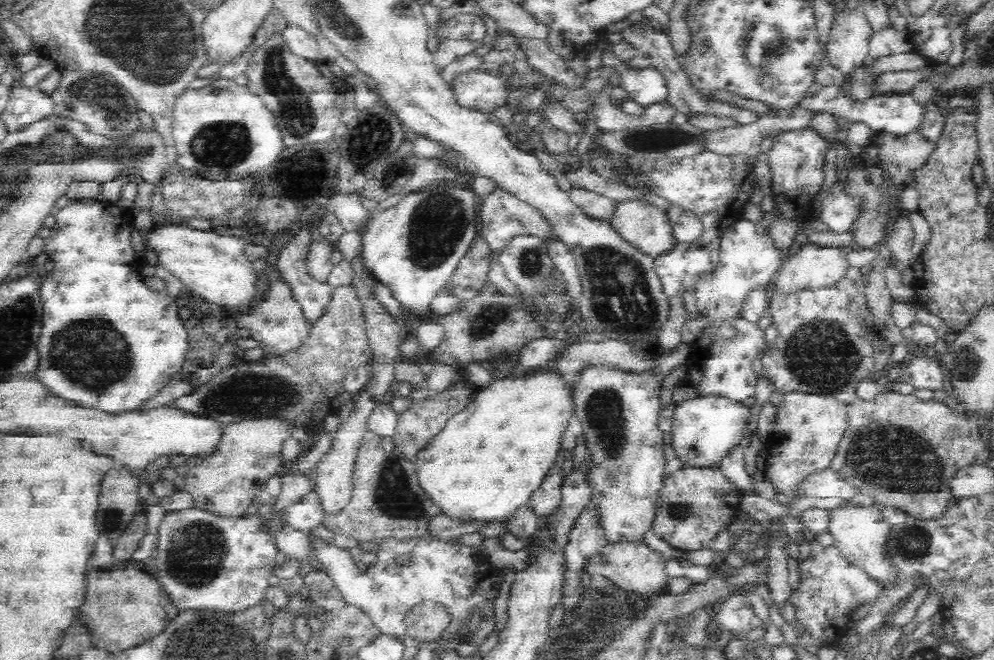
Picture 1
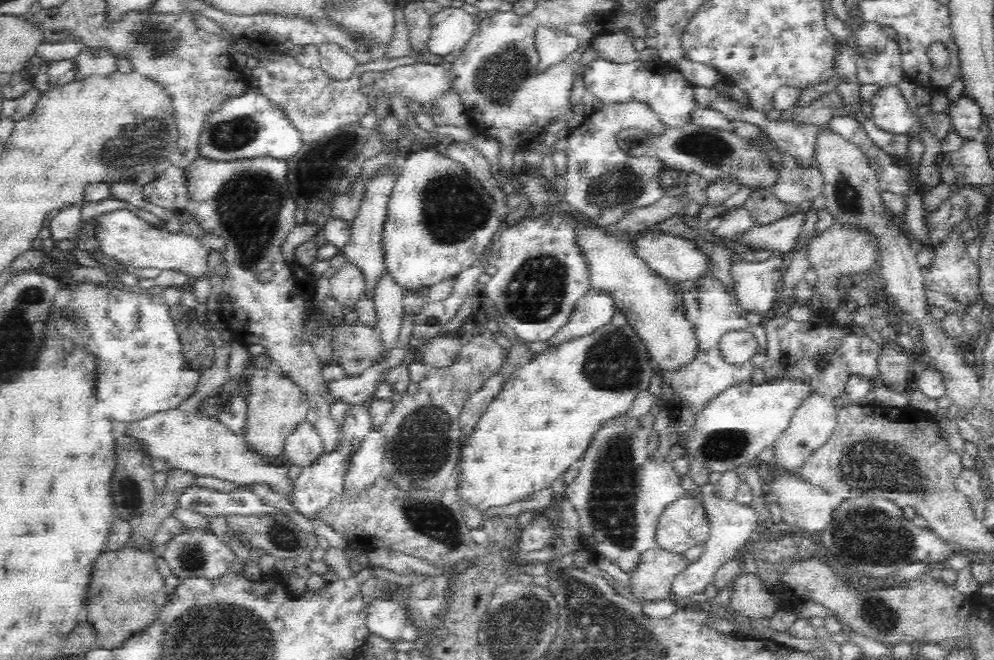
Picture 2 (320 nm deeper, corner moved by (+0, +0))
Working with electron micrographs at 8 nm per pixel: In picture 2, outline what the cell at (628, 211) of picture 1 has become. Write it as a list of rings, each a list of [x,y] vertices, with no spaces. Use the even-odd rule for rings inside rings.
[[[642,231],[642,234],[637,234],[631,239],[635,243],[635,252],[645,264],[671,283],[691,281],[697,284],[711,273],[710,260],[692,241],[659,231],[651,234]]]

